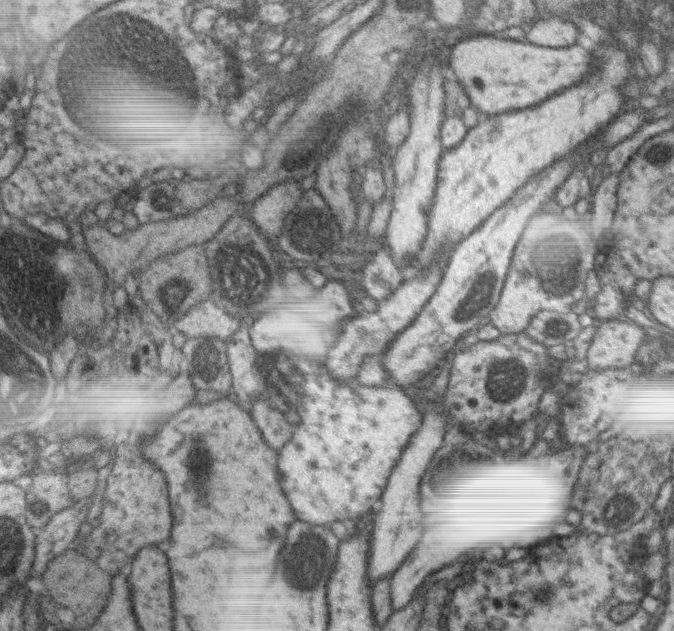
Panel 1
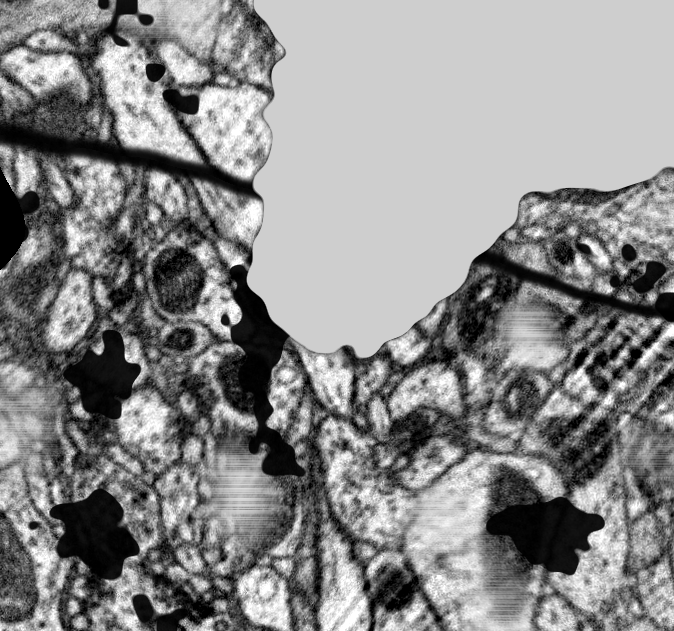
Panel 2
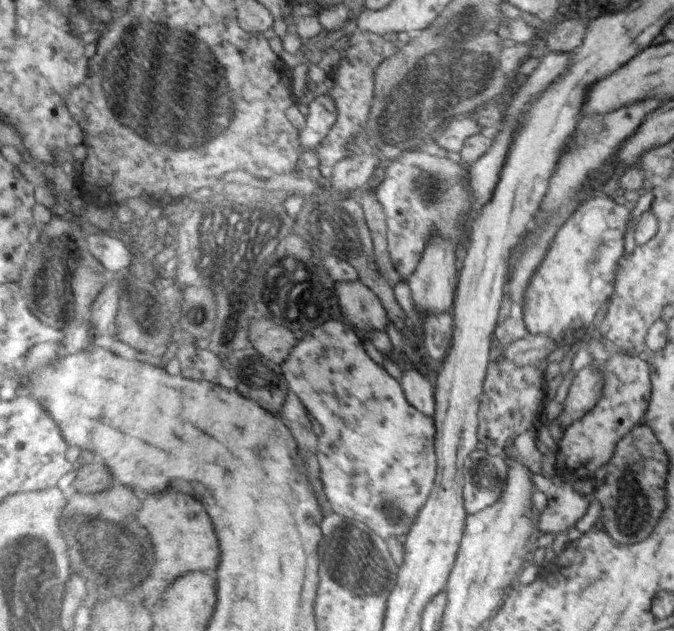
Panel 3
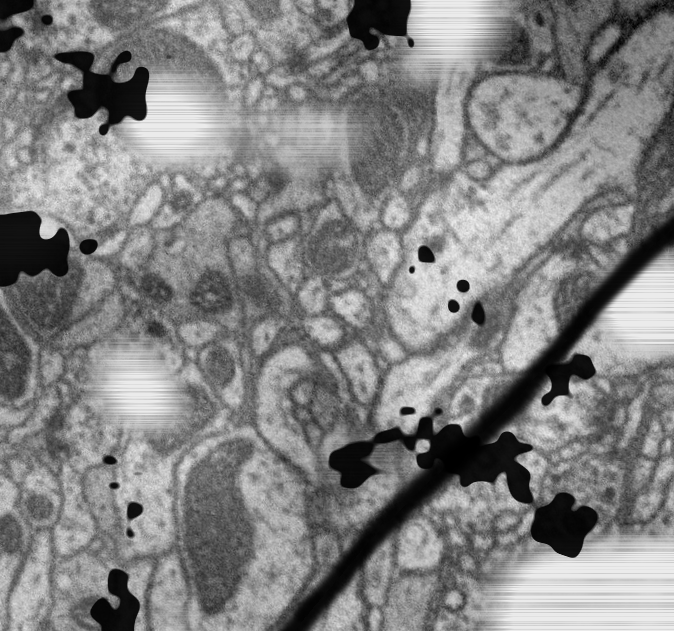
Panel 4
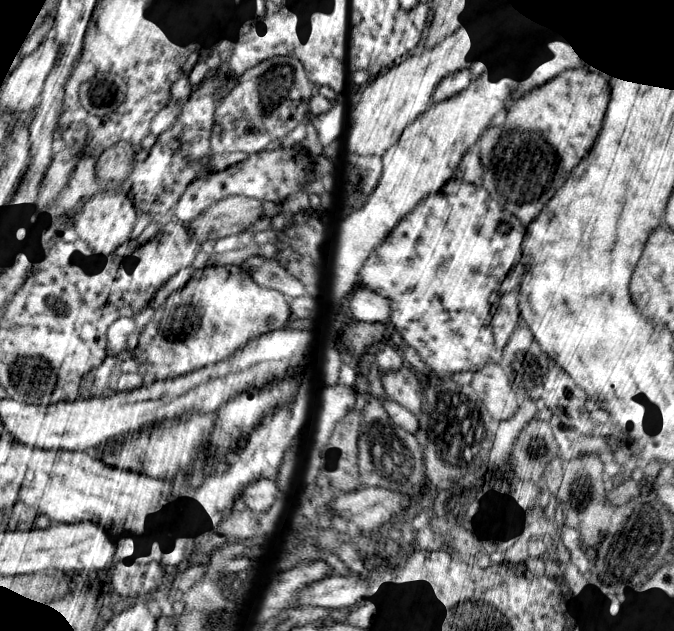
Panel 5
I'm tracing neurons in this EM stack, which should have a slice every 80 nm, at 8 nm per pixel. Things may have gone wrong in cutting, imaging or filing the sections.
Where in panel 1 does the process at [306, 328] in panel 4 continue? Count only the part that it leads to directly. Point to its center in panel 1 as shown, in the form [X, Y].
[333, 305]

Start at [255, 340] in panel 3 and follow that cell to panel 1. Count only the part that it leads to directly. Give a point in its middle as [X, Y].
[206, 319]

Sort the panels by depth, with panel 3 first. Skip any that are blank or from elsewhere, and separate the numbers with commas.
3, 5, 1, 2, 4

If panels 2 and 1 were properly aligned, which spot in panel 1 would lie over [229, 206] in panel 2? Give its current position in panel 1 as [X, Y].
[506, 187]

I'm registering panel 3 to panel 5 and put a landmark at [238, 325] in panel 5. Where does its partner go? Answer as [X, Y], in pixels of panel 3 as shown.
[548, 282]

